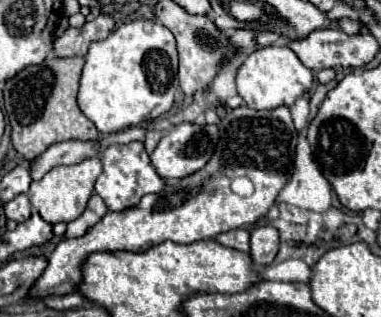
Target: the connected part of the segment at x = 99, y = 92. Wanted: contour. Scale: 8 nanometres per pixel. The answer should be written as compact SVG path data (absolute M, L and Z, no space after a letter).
M151 19L125 23L117 27L107 39L97 41L89 47L89 53L85 55L85 67L79 87L79 109L87 119L95 123L95 127L101 133L117 133L127 127L153 121L173 107L175 91L179 89L177 63L179 59L175 49L175 37L165 25Z

